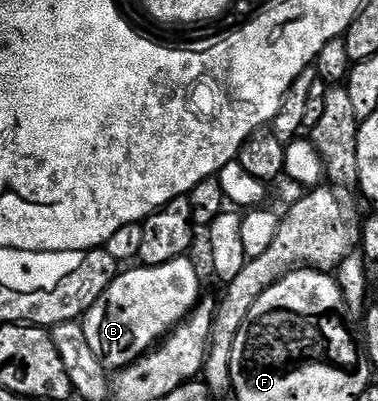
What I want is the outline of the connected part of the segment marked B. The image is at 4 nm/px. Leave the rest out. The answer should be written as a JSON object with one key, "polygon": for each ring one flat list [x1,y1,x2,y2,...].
{"polygon":[[192,258,167,261,167,265,133,265,122,270,99,301,83,316,87,342,106,368,120,369,152,351,178,323,193,312,202,298,201,279]]}

